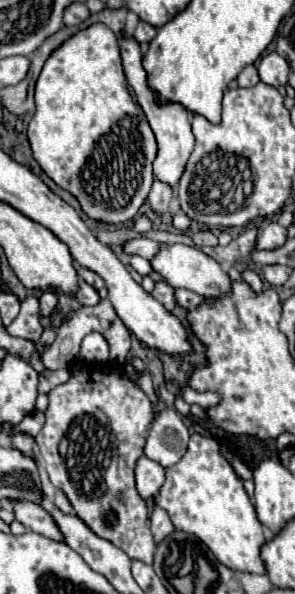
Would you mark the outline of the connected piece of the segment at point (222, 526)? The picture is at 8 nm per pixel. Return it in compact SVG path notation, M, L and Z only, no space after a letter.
M198 434L190 436L188 452L178 464L166 468L166 482L156 494L156 506L168 512L176 530L198 536L230 570L266 574L266 566L260 558L262 544L266 542L262 524L258 522L256 508L250 502L242 480L222 458L216 440Z

